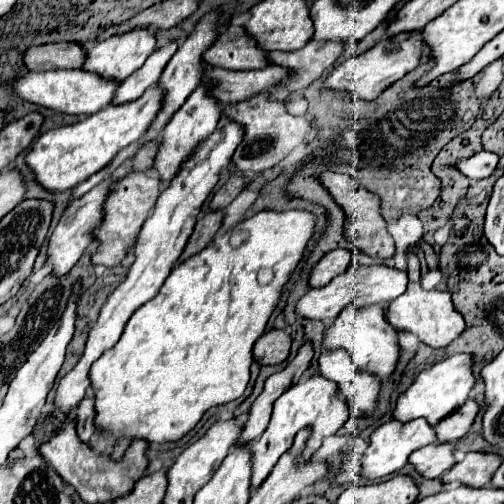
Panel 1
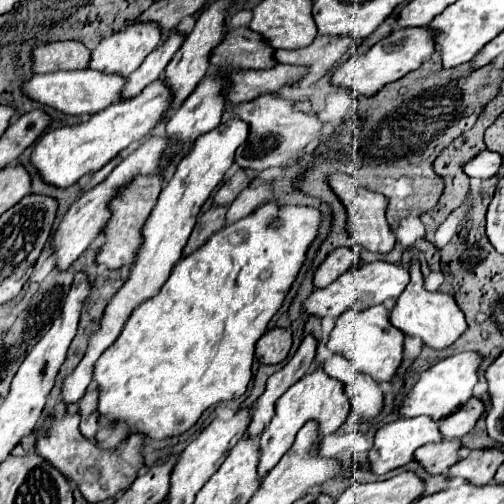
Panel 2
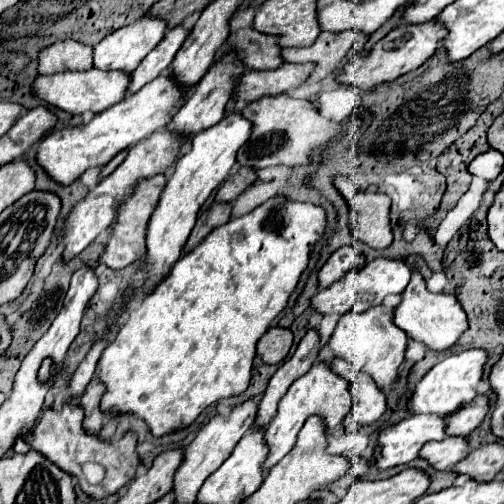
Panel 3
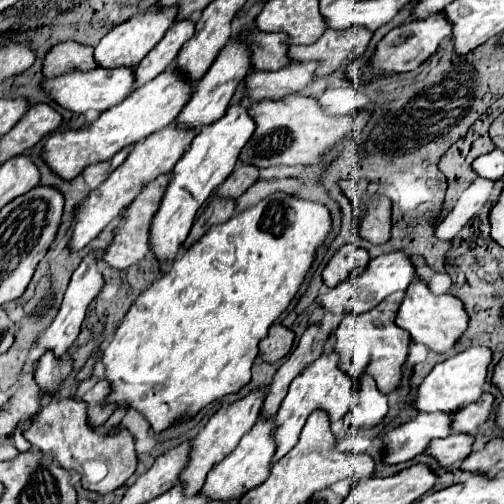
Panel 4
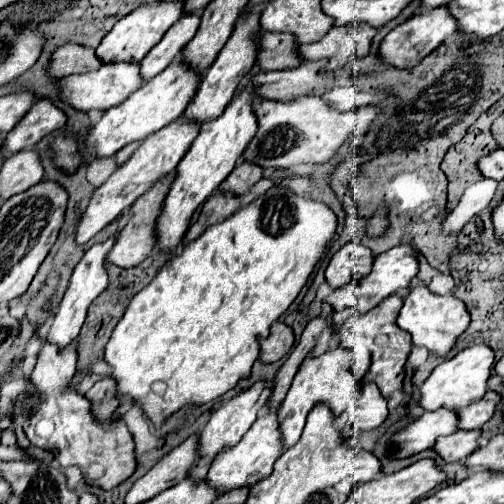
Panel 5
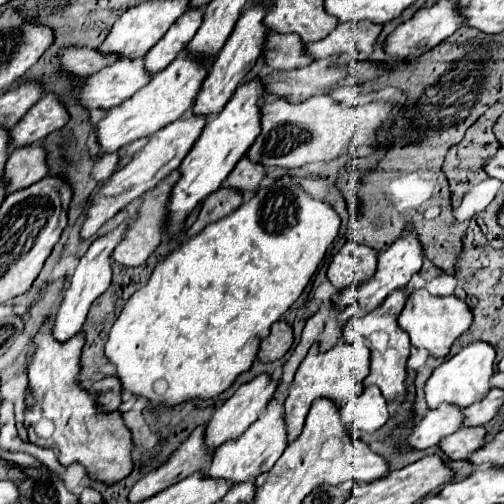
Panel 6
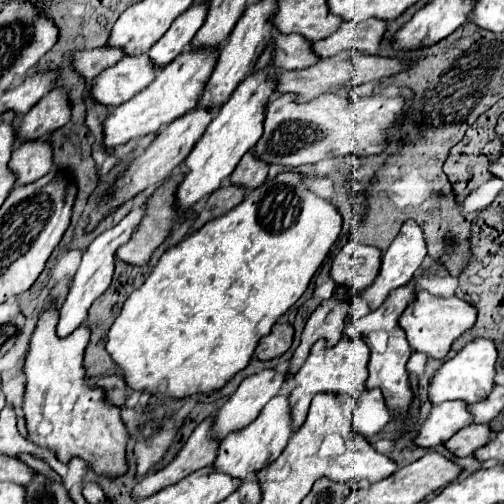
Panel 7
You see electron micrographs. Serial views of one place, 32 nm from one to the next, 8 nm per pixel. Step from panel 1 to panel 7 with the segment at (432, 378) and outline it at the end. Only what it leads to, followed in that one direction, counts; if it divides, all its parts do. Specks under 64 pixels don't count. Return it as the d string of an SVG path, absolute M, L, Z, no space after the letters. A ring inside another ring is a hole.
M478 338L474 342L468 342L452 360L444 362L434 378L428 384L428 400L432 406L444 402L444 400L462 400L466 404L474 404L484 400L488 392L494 388L494 374L496 374L496 346L492 340Z

